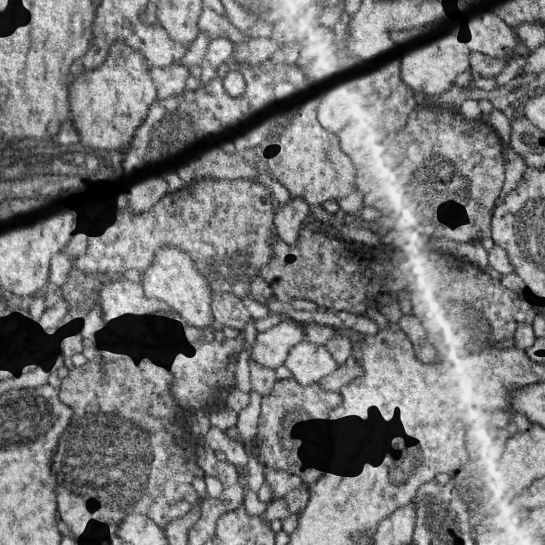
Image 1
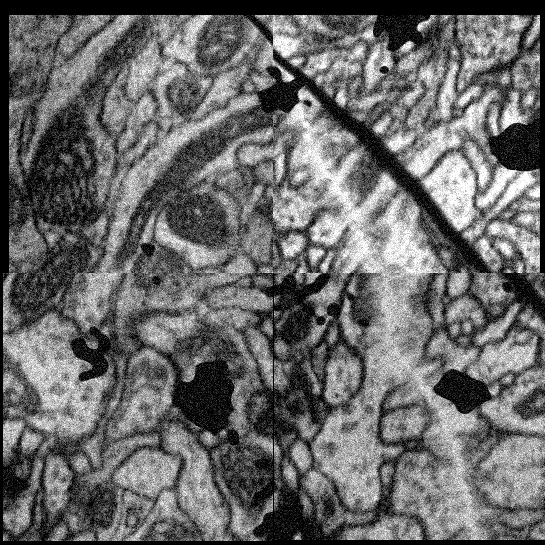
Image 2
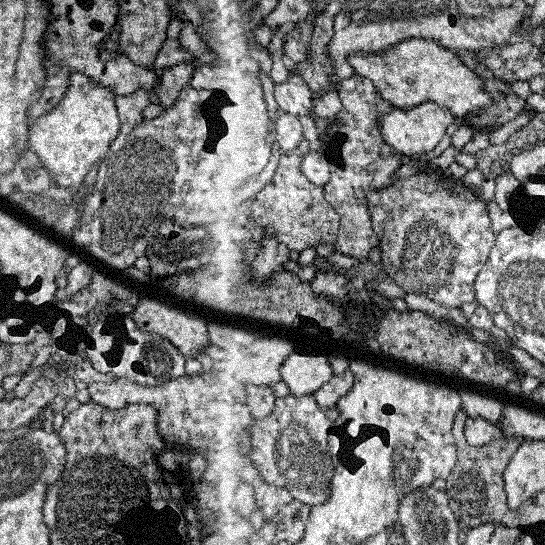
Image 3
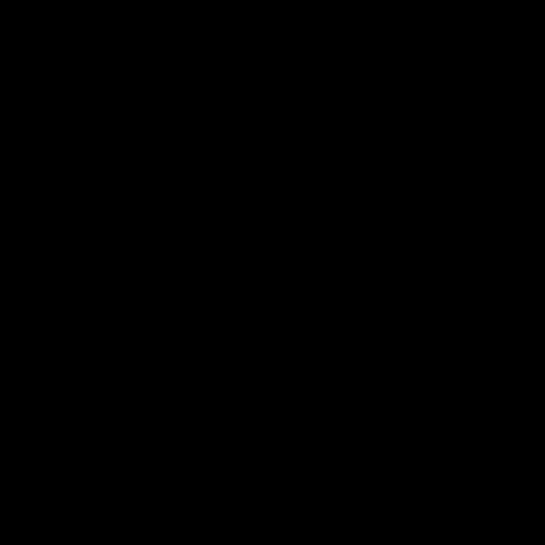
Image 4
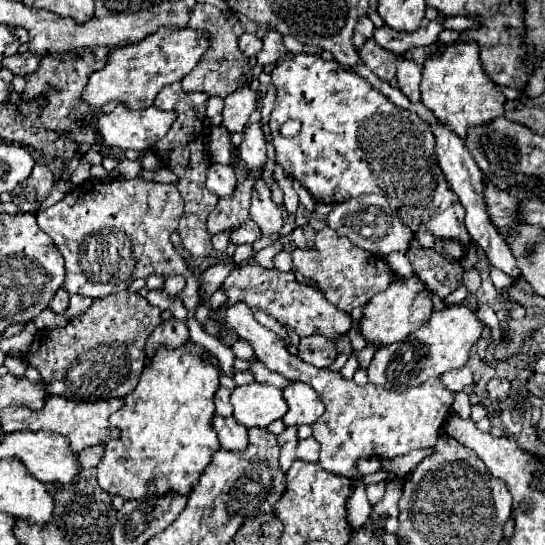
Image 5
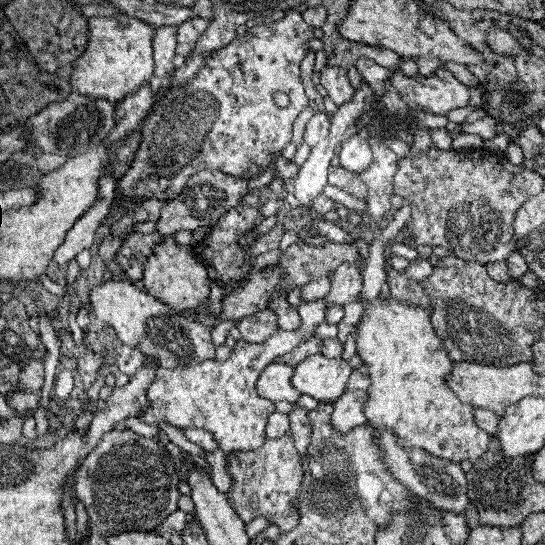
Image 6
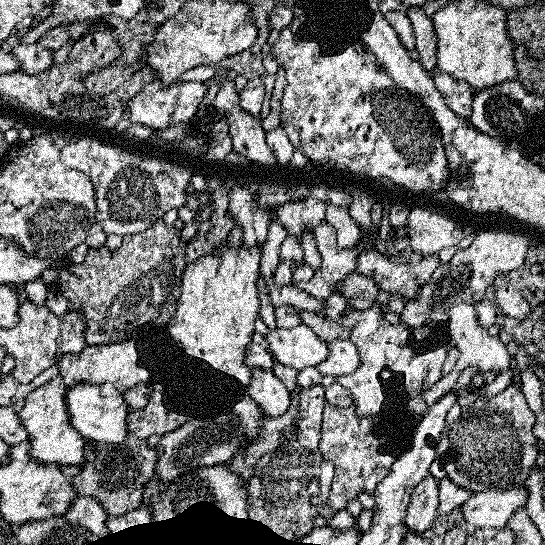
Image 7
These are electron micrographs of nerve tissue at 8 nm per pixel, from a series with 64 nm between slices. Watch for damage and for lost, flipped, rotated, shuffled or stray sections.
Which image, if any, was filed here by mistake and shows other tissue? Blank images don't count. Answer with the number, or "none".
2

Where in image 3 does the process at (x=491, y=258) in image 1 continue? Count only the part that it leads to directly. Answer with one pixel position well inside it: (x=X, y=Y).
(x=481, y=319)

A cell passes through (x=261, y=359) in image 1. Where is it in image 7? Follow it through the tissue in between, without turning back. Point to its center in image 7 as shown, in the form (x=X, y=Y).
(x=343, y=359)

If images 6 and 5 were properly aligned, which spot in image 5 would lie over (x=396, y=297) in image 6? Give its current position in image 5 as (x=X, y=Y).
(x=184, y=328)

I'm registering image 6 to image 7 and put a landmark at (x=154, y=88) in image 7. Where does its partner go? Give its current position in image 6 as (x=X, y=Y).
(x=435, y=75)

